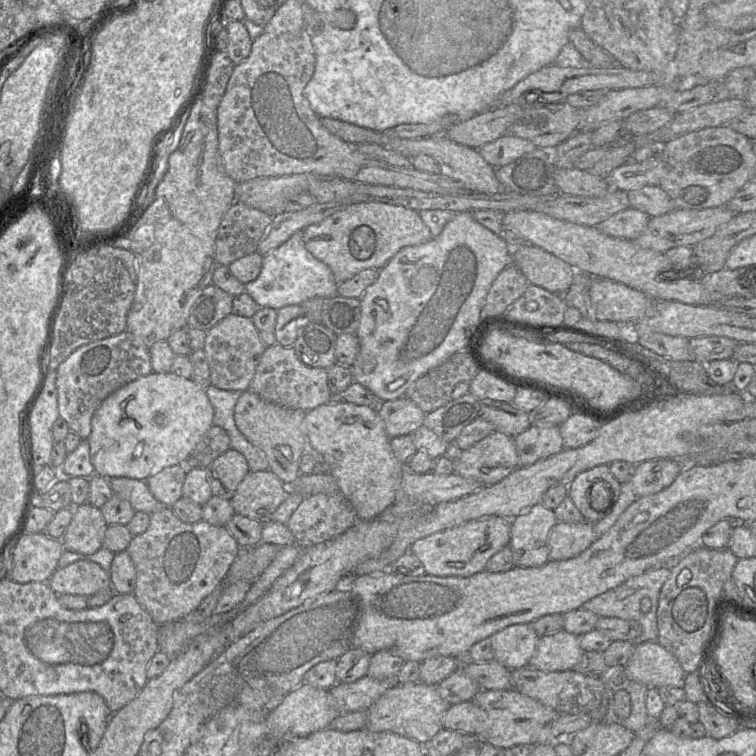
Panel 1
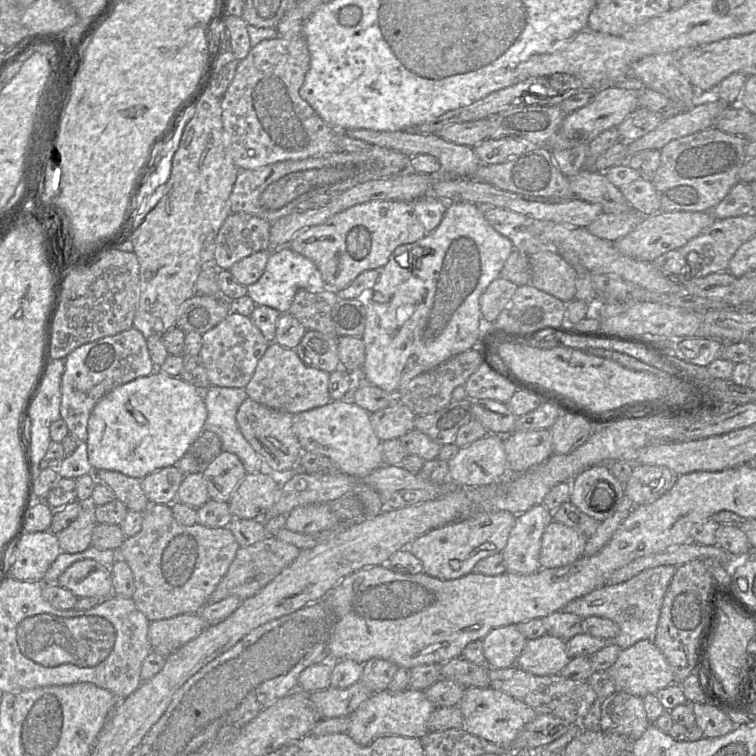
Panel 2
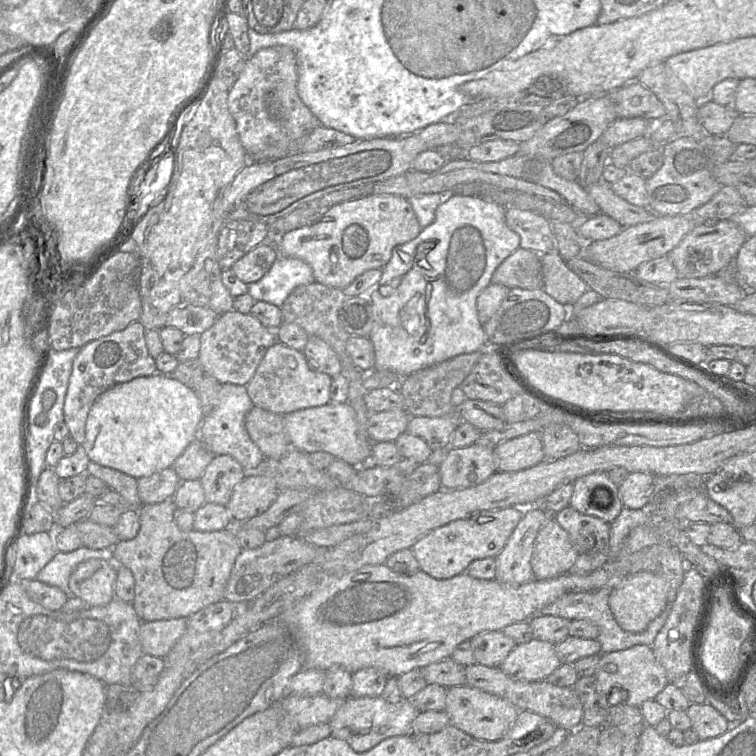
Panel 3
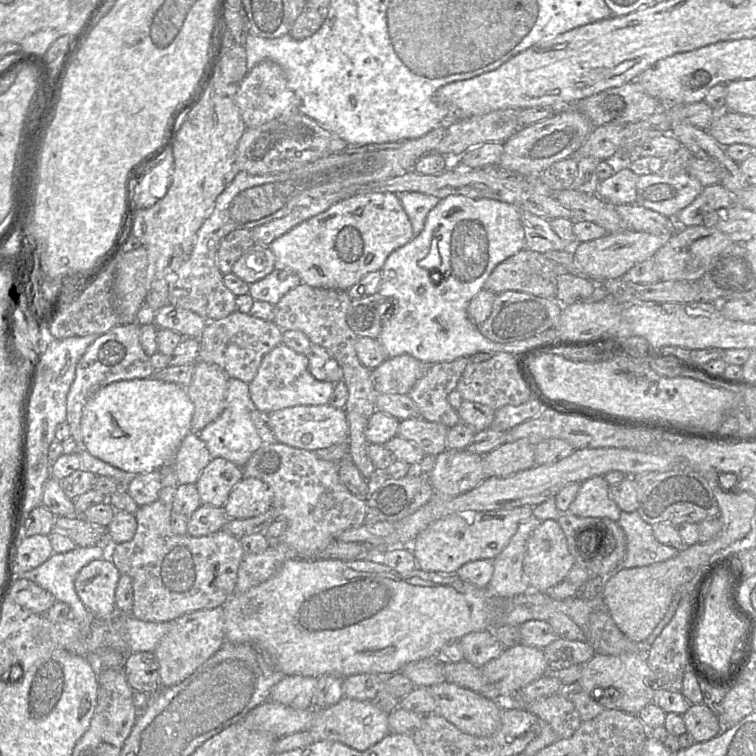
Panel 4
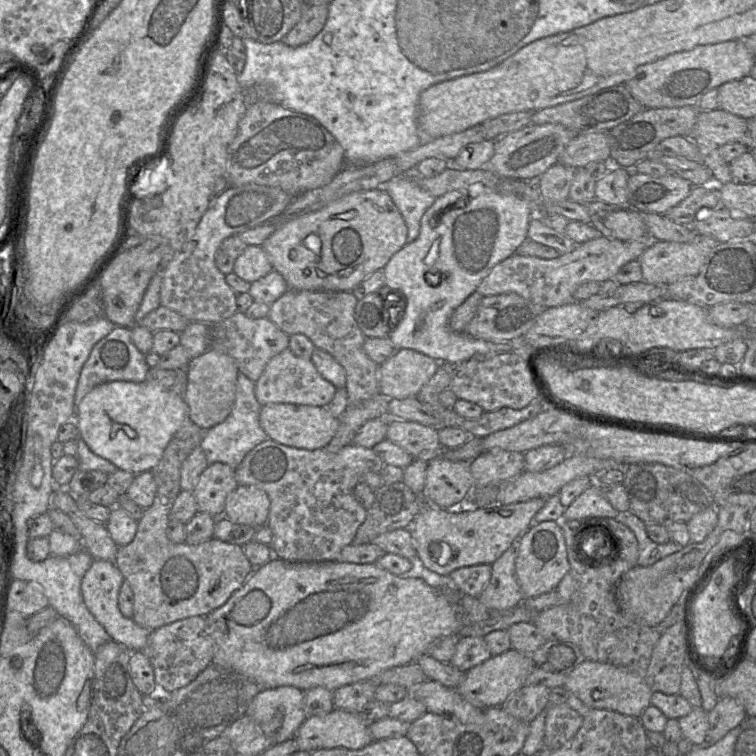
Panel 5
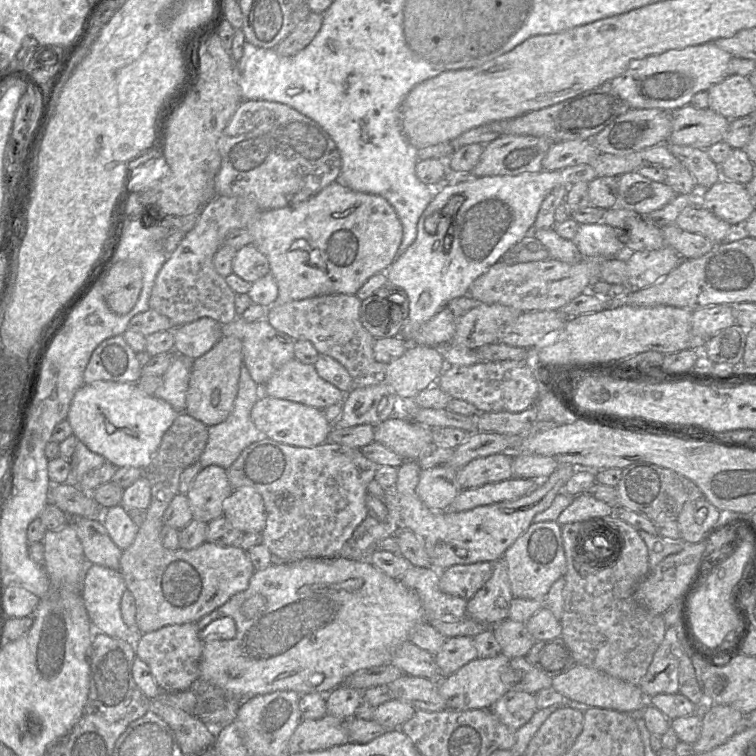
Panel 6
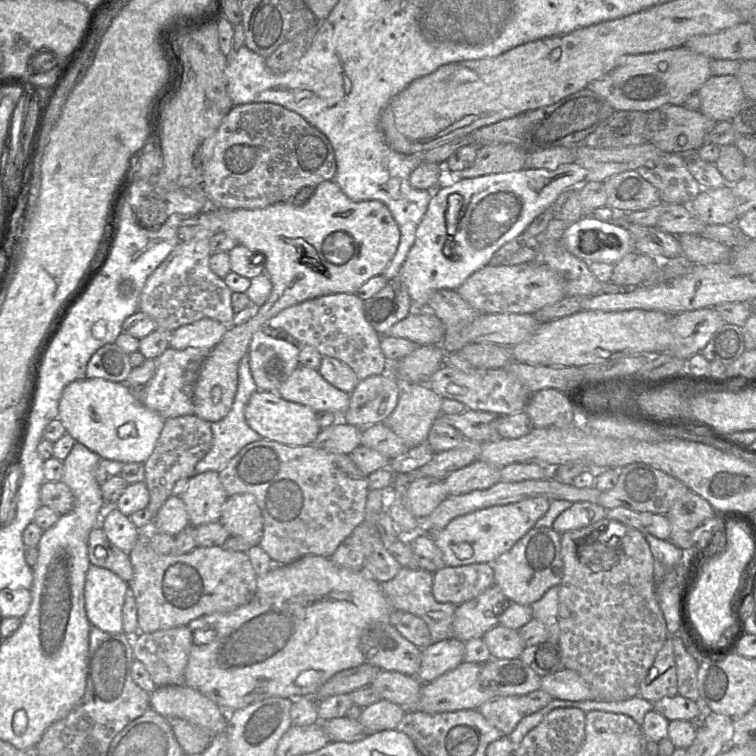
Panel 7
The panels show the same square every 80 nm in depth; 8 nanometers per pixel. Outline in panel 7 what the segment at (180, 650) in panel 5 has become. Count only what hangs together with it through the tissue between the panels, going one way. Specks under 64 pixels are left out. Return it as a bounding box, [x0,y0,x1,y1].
[132,626,192,686]

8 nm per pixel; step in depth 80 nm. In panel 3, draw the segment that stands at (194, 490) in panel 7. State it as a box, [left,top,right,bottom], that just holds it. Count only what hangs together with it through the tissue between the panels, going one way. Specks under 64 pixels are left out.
[199,455,247,506]

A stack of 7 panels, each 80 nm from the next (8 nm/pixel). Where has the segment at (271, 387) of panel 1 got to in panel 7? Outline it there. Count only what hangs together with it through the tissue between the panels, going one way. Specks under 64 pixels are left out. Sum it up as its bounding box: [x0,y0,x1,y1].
[277,365,350,416]

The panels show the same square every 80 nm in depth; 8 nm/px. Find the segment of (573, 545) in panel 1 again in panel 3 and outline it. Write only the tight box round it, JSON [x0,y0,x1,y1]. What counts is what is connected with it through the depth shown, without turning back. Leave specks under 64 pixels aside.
[531,516,577,579]

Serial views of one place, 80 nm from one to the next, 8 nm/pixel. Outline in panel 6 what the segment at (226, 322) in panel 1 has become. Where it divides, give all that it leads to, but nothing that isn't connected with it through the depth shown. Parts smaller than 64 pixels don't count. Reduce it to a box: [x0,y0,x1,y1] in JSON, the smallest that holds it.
[222,316,295,387]

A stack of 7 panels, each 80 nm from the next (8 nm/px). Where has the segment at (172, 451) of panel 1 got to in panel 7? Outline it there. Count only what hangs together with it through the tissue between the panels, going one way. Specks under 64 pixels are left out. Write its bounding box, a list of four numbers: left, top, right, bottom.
[58,378,165,464]

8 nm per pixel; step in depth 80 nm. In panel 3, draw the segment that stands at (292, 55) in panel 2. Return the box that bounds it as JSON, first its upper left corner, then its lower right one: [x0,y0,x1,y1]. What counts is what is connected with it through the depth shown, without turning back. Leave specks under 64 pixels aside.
[228,46,321,161]

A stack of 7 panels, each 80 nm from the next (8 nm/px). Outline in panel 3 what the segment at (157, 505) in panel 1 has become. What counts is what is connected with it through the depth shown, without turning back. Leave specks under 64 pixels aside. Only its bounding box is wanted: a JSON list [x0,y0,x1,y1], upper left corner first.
[87,461,142,509]

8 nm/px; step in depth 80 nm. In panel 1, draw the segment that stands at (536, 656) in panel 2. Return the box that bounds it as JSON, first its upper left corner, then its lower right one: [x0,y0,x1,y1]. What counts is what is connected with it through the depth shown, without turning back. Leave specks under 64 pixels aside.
[528,629,583,672]

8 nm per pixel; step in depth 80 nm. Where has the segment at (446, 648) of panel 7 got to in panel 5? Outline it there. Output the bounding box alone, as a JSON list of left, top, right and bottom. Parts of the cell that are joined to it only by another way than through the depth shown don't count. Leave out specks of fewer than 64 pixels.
[449,637,491,672]

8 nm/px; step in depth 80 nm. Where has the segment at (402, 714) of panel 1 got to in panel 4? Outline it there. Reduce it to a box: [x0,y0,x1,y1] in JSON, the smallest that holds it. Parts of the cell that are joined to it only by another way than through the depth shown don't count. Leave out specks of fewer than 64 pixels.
[308,697,390,752]

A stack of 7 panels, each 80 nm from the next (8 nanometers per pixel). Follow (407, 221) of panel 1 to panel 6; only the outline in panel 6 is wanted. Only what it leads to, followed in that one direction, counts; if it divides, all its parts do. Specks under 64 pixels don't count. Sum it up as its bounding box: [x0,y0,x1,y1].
[246,180,403,305]

